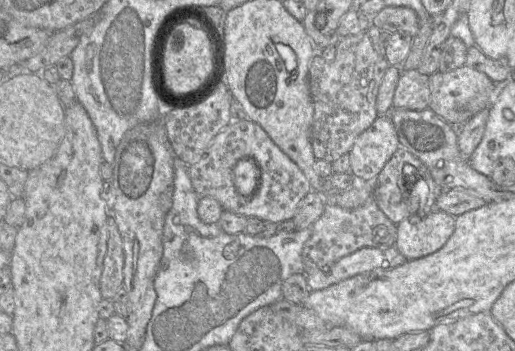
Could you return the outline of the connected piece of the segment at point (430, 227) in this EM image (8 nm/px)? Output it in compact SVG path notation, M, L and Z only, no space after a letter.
M440 210L423 218L407 218L397 224L395 247L407 260L421 258L441 249L455 227L456 217Z

